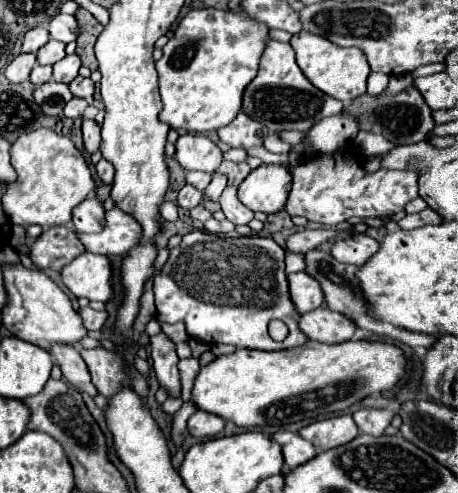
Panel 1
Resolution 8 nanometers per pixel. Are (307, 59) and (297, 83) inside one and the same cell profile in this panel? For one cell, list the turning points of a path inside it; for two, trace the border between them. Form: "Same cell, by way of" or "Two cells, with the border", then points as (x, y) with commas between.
Two cells, with the border (290, 42), (295, 51), (296, 63), (302, 70), (302, 73), (308, 78), (308, 81), (322, 91), (322, 93), (326, 93), (327, 96), (334, 99)

